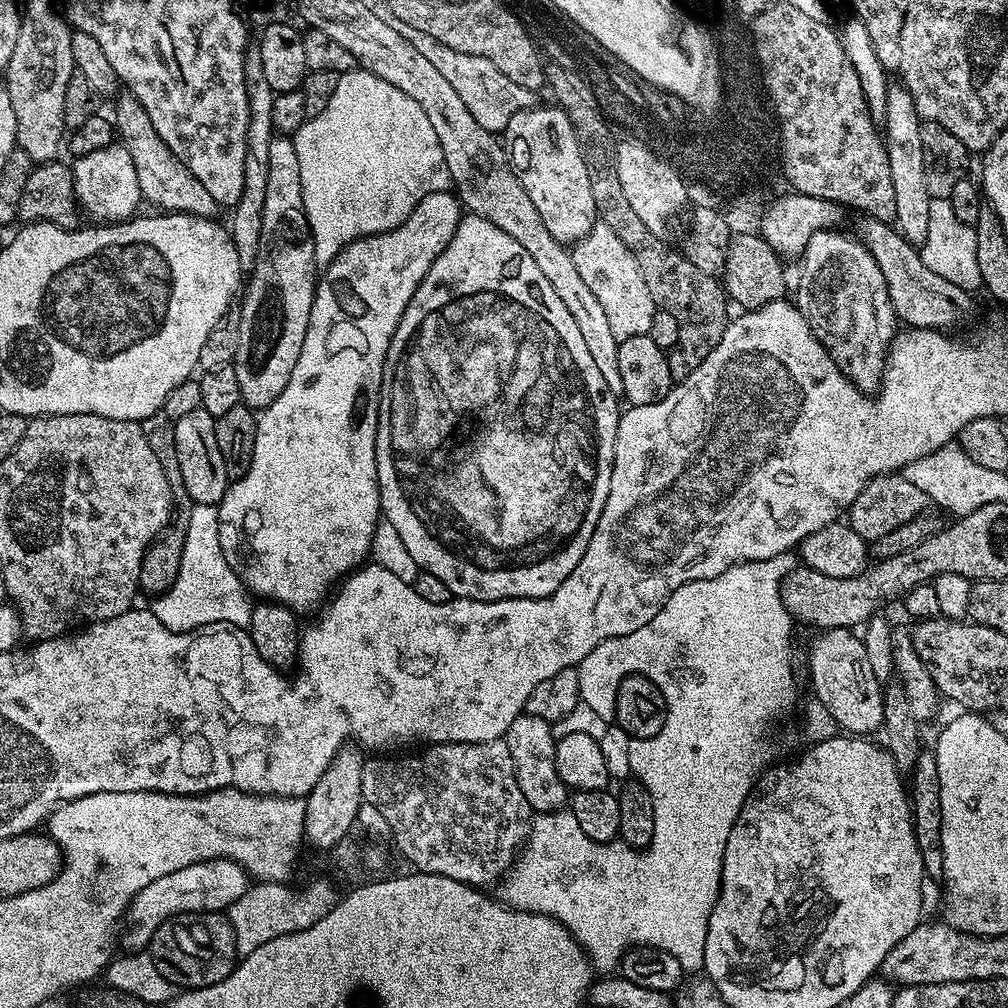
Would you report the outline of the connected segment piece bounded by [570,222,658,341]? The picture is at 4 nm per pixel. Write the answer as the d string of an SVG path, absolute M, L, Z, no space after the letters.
M598 222L583 238L571 245L570 251L578 274L586 281L586 286L594 290L594 298L598 298L598 303L602 305L614 338L621 341L647 336L650 322L654 322L658 309L654 298L650 298L646 281L642 279L642 270L638 270L638 262L634 262L634 254L626 250L622 238L618 238L610 226Z

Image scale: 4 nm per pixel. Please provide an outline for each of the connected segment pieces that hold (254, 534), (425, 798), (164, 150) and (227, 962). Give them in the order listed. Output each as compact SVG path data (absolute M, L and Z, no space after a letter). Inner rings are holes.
M451 191L435 192L426 198L422 198L422 202L418 202L415 212L412 212L406 218L406 222L402 222L394 230L382 232L378 236L364 236L360 240L354 241L352 244L347 244L340 249L339 254L333 258L332 263L327 265L328 272L319 277L316 286L316 297L310 306L310 322L306 330L306 338L302 342L302 354L298 354L298 366L294 366L294 374L290 374L290 382L286 386L286 390L282 390L282 394L278 394L278 398L269 406L259 413L256 422L256 441L254 442L254 458L250 462L250 470L246 470L246 474L240 480L231 481L228 485L227 494L222 497L218 505L218 542L222 542L222 554L226 554L226 562L230 562L230 566L234 570L234 574L240 576L240 581L244 583L244 587L248 589L253 597L263 598L265 600L274 600L278 604L284 604L286 607L293 610L301 610L300 608L312 608L316 603L319 605L333 591L334 585L341 578L348 575L350 572L356 571L369 559L372 551L372 539L374 538L374 530L376 524L382 519L380 510L380 487L378 486L378 466L376 465L376 431L378 430L378 414L380 413L380 391L382 390L382 374L384 373L384 363L386 362L386 354L390 350L390 342L394 338L394 334L398 330L398 322L402 322L402 314L406 310L406 306L410 306L410 298L414 298L414 290L418 290L418 286L422 282L422 278L426 278L426 274L430 270L430 266L434 262L434 258L438 258L438 254L442 254L442 250L446 250L446 246L450 242L450 238L454 238L454 234L458 230L462 219L462 205ZM300 576L320 576L321 584L307 584L306 581L300 580Z
M503 738L499 740L491 740L490 742L478 742L477 744L430 744L424 747L421 747L421 752L416 752L413 756L400 756L404 754L396 754L393 760L384 760L388 758L368 758L365 759L364 765L362 766L362 794L364 795L364 803L369 804L377 808L379 814L382 814L382 817L385 818L386 826L390 833L390 839L392 838L393 842L396 843L396 848L405 856L406 859L412 863L411 867L413 869L419 870L421 872L429 872L430 874L438 874L439 876L445 876L446 878L454 878L458 882L463 884L470 884L473 886L485 886L484 884L495 885L497 881L501 879L507 873L508 869L512 867L516 862L516 857L521 851L522 845L525 840L528 839L528 830L530 827L530 821L533 819L534 813L531 808L529 808L526 798L522 794L522 790L518 786L518 778L516 777L516 767L514 766L514 758L510 758L510 750L506 746L506 742Z
M131 94L121 95L116 102L114 128L118 133L119 143L127 150L134 162L141 197L147 203L149 200L156 207L153 209L163 210L168 214L200 216L203 220L213 219L217 215L215 212L218 212L214 198L210 198L206 186L202 186L202 182L198 182L198 178L190 174L190 170L166 146L166 142L158 138L158 130L154 130L154 122L150 122L150 114L142 110L142 106Z
M187 912L185 916L172 916L162 922L162 926L158 926L150 945L150 955L154 966L158 966L158 974L162 974L162 978L166 978L166 982L177 989L214 986L214 982L222 982L222 978L226 978L236 969L236 931L224 912Z

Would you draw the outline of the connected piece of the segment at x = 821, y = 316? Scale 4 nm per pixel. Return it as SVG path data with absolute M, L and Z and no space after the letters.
M825 230L810 238L799 261L800 281L794 303L852 385L872 394L884 376L888 347L896 337L898 321L878 262L863 240L852 236L843 236L840 230Z

